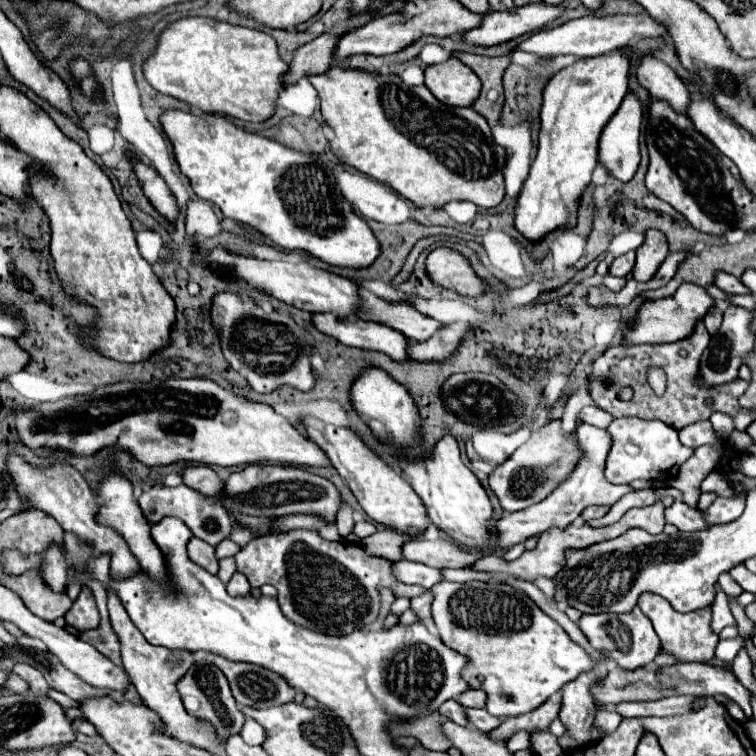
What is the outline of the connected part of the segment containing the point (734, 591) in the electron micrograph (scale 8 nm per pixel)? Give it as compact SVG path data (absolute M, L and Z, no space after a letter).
M722 574L722 576L719 576L718 583L728 597L736 597L743 592L740 585L735 580L732 580L728 574Z

